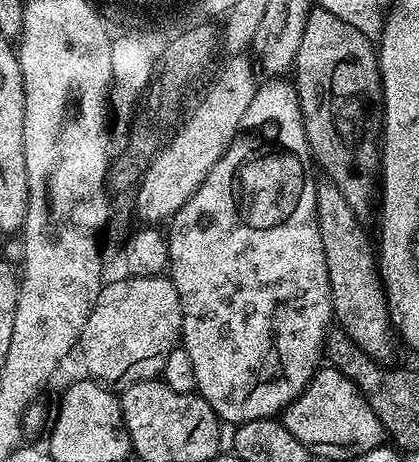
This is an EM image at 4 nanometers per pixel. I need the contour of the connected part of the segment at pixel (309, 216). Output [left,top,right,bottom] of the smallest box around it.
[167,80,334,424]

